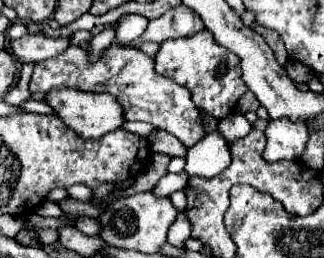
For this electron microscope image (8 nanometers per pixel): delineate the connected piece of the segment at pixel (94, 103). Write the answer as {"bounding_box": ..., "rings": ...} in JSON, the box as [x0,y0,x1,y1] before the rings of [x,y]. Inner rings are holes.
{"bounding_box":[45,88,125,138],"rings":[[[51,88],[45,94],[45,102],[55,110],[55,114],[63,120],[67,128],[77,132],[81,138],[101,138],[103,134],[121,128],[125,122],[121,118],[121,106],[111,94],[93,94],[93,92],[81,92],[75,88]]]}

